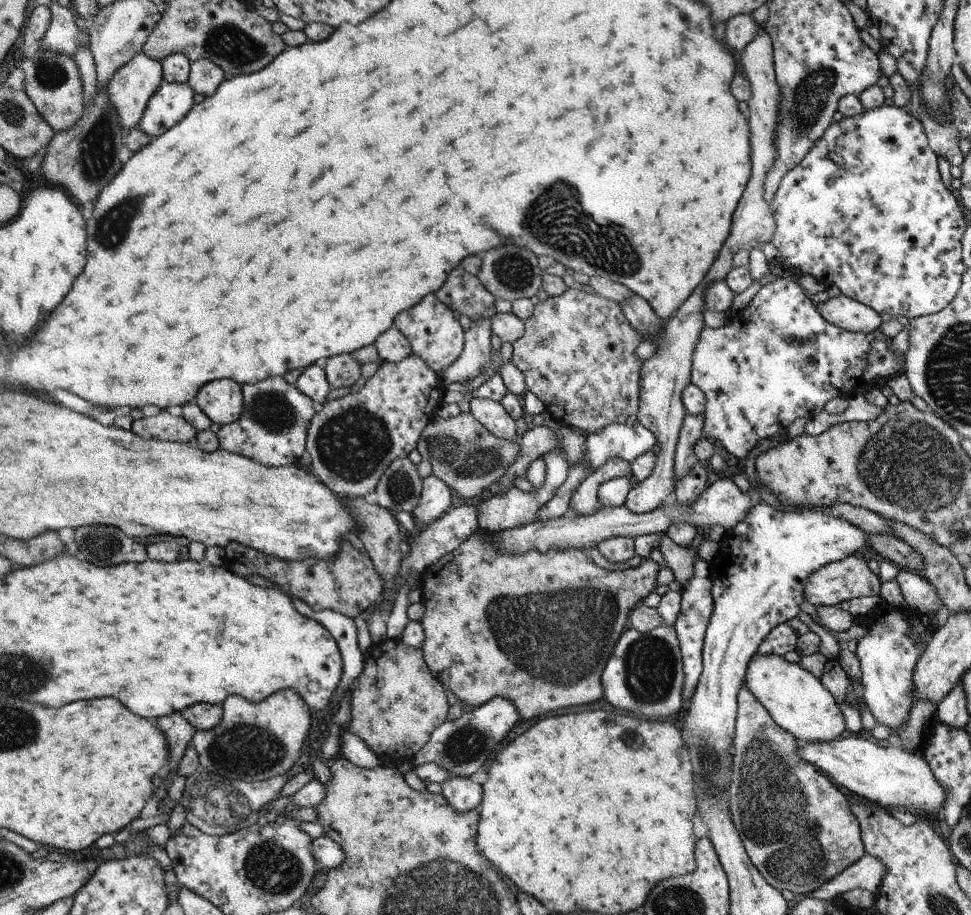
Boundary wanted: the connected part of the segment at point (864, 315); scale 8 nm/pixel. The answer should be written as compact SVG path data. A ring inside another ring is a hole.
M846 295L829 298L824 304L813 303L829 323L847 331L873 333L883 323L873 308Z

